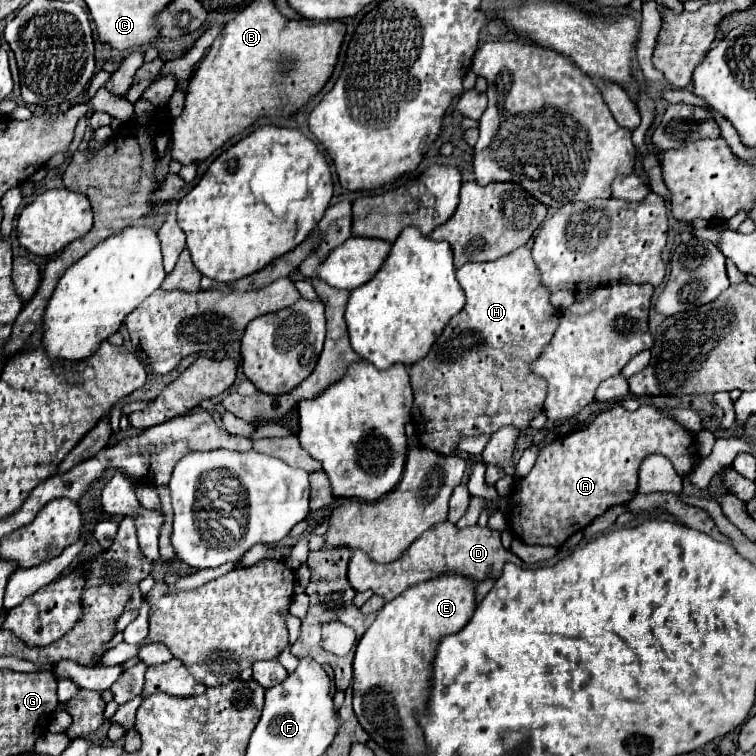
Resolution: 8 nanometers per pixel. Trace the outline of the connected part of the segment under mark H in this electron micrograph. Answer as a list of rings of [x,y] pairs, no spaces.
[[[522,246],[494,262],[464,264],[456,270],[456,280],[466,292],[464,310],[450,320],[428,356],[408,366],[414,390],[412,422],[416,424],[418,442],[422,448],[434,450],[442,456],[458,454],[458,442],[468,436],[494,434],[502,426],[524,430],[544,410],[544,378],[536,376],[528,364],[532,364],[544,346],[548,346],[562,316],[562,312],[550,304],[550,292],[540,282],[540,270],[534,264],[528,246]]]

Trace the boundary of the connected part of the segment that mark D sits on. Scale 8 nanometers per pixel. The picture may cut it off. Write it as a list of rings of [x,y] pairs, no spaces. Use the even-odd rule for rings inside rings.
[[[440,522],[432,526],[428,532],[424,532],[404,554],[392,564],[376,564],[372,562],[362,550],[354,550],[350,566],[348,566],[348,580],[356,592],[372,590],[374,594],[382,596],[386,602],[400,596],[410,586],[416,586],[420,582],[426,582],[430,578],[438,578],[442,574],[462,574],[476,584],[490,578],[496,580],[502,574],[502,566],[506,562],[522,564],[524,562],[506,550],[500,540],[500,532],[496,530],[482,530],[480,526],[470,526],[464,530],[458,530],[450,522]]]

